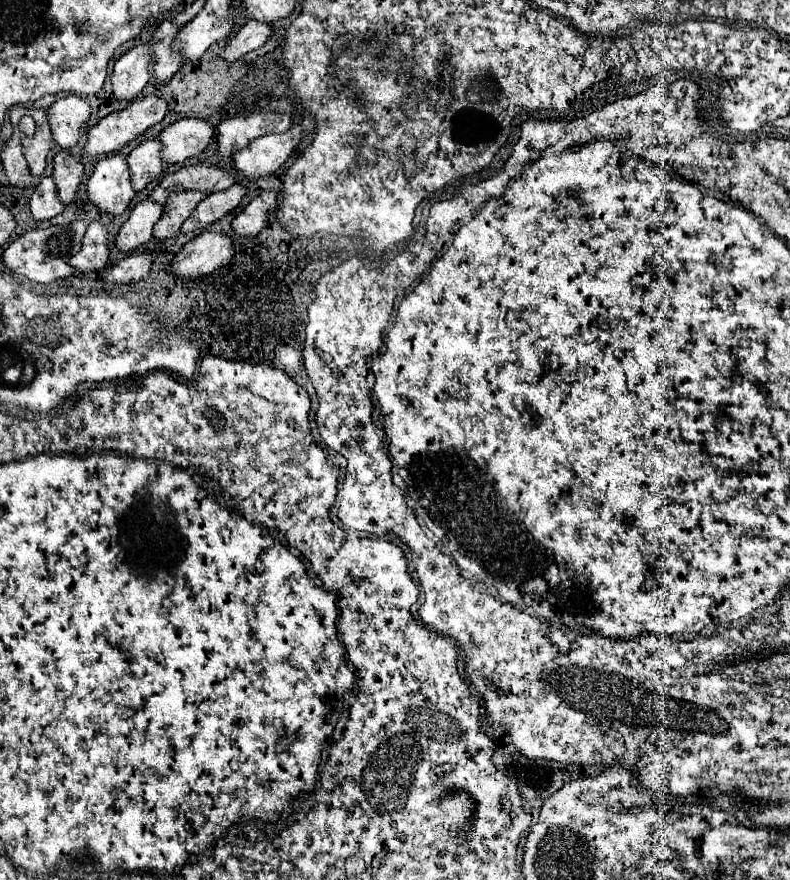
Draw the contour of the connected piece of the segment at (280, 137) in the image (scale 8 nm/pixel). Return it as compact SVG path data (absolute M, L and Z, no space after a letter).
M295 125L285 133L257 137L247 147L243 147L243 151L237 151L233 155L233 165L249 179L275 173L291 155L291 151L299 145L303 135L305 131Z

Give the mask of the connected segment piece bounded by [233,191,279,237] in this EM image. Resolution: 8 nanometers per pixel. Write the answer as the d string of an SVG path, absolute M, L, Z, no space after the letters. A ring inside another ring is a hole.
M263 191L259 197L255 197L233 221L233 233L253 237L259 235L263 227L269 223L269 213L277 211L277 191Z

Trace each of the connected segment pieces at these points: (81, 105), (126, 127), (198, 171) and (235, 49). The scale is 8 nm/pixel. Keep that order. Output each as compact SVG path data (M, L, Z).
M67 95L57 99L49 107L49 123L53 129L55 143L63 149L77 145L81 133L87 129L89 115L91 115L91 107L87 99L77 95Z
M147 95L147 97L141 97L141 99L135 99L135 101L127 103L127 107L123 107L121 111L109 113L107 117L103 117L97 125L93 125L89 129L85 151L89 155L109 155L113 151L119 151L123 145L127 145L135 137L143 135L151 125L159 123L165 117L165 113L167 113L167 99L163 99L163 97Z
M199 163L199 165L189 165L167 173L159 185L165 187L167 191L183 191L183 189L221 191L231 187L233 183L235 183L235 177L225 167Z
M255 19L247 21L237 31L237 35L233 35L233 39L229 39L223 59L231 63L231 61L237 61L239 57L243 57L245 53L259 49L271 37L271 31L273 29L271 29L269 23L259 23Z

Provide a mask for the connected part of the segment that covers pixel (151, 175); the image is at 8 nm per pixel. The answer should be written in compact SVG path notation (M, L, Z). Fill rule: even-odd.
M159 137L145 139L129 153L127 165L131 171L131 181L137 191L145 189L147 183L151 183L169 169L167 161L161 159L161 153L163 153L163 143L159 143Z

